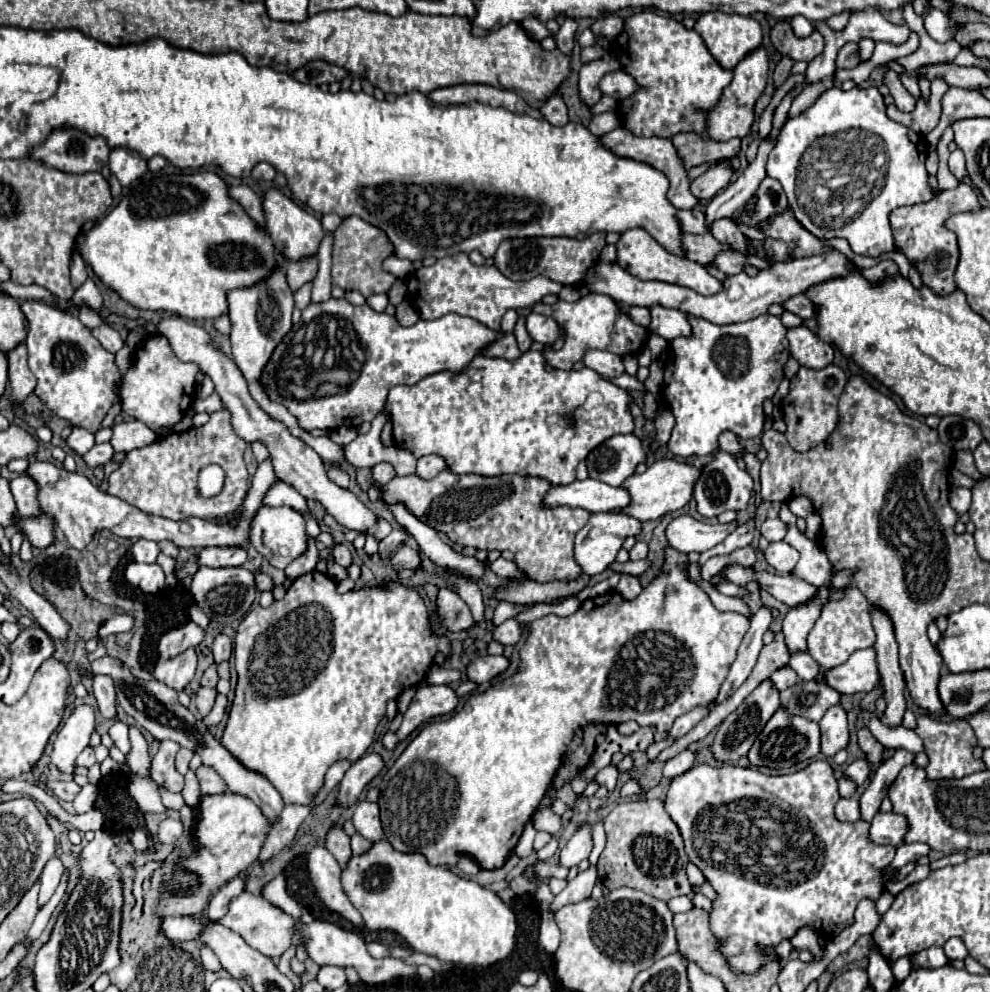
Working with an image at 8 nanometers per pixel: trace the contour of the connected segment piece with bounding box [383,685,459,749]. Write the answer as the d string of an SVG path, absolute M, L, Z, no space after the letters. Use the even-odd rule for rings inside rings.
M417 685L417 693L411 699L403 723L395 733L385 733L383 747L395 749L399 741L403 741L411 731L415 731L421 723L427 723L431 717L447 715L457 707L459 699L455 691L447 685Z

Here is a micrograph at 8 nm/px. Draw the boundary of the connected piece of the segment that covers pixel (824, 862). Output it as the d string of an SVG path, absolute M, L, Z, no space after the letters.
M817 759L817 761L809 763L805 769L797 771L793 775L783 775L783 777L769 777L769 775L755 771L753 767L743 769L743 767L735 767L735 765L723 765L723 767L695 765L687 773L683 773L671 781L671 787L669 787L667 799L665 799L665 809L667 809L669 817L675 821L675 825L679 827L679 833L681 833L683 843L685 843L685 853L689 855L689 861L699 867L699 871L707 877L707 881L711 883L711 887L717 893L717 897L713 899L713 909L709 913L709 925L711 925L711 933L717 941L717 947L723 953L731 971L735 971L735 973L759 973L759 969L763 965L771 963L771 953L763 953L763 949L771 947L771 945L779 945L783 939L791 939L805 925L811 925L813 929L821 931L821 935L825 935L825 937L837 935L847 923L853 923L853 913L855 913L857 903L863 897L875 901L883 891L883 881L889 881L893 877L893 873L883 873L883 869L885 869L885 865L891 863L891 859L895 855L895 847L871 843L867 839L869 823L865 823L865 821L855 821L855 823L837 821L833 815L837 801L839 801L837 781L833 777L831 765L823 759Z

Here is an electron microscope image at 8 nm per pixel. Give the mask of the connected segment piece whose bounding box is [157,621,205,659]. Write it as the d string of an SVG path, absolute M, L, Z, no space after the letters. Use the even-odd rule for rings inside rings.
M189 621L187 625L167 631L163 637L159 637L159 641L157 641L159 657L161 659L177 657L179 653L187 651L189 647L197 647L203 641L203 637L205 637L205 631Z

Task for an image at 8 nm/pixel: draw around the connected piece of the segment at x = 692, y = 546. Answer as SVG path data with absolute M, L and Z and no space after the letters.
M681 515L667 525L665 535L669 539L669 545L681 553L691 553L691 551L703 553L715 547L717 543L721 543L735 527L737 527L737 519L725 525L721 523L707 525L689 515Z

